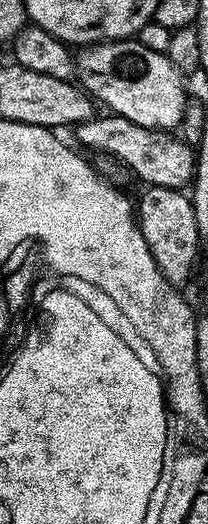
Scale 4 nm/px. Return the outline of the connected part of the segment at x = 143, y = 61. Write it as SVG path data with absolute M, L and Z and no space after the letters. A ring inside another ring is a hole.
M138 39L101 41L98 45L81 48L78 53L78 81L84 91L99 104L101 101L108 108L105 110L111 111L117 117L130 119L130 123L138 123L147 129L172 131L181 124L185 106L190 101L190 97L184 94L183 80L185 81L185 78L180 70L174 67L167 53L150 51L150 47L146 47Z

